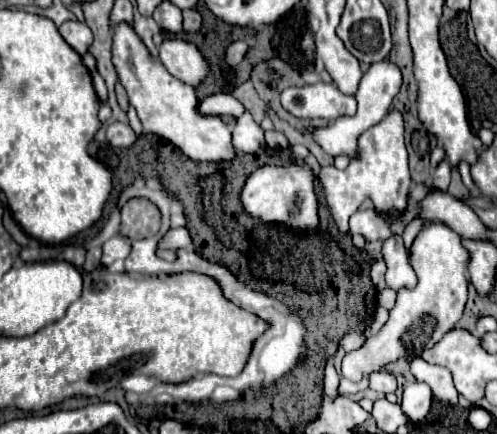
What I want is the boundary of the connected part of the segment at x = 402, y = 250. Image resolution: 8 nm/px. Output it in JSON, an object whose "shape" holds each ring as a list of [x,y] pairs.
{"shape":[[[392,235],[382,245],[382,259],[386,263],[386,283],[392,289],[400,287],[414,287],[416,285],[416,273],[408,265],[408,253],[402,241],[402,235]]]}

